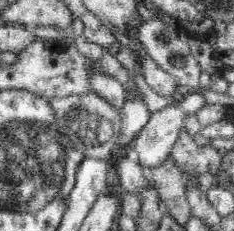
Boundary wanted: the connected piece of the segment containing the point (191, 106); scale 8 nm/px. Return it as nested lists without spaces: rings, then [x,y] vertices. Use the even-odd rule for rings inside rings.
[[[196,91],[183,96],[179,105],[150,112],[148,122],[132,142],[131,150],[139,166],[150,171],[166,163],[186,116],[196,113],[205,104],[206,99]]]

